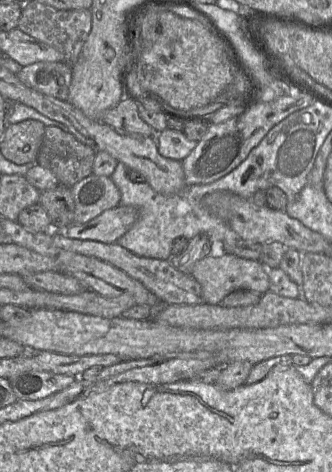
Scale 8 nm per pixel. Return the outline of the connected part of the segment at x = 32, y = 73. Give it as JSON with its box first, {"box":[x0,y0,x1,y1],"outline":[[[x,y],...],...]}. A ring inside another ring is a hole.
{"box":[17,61,72,101],"outline":[[[65,61],[36,62],[22,67],[17,76],[23,84],[36,91],[68,101],[72,67]]]}

